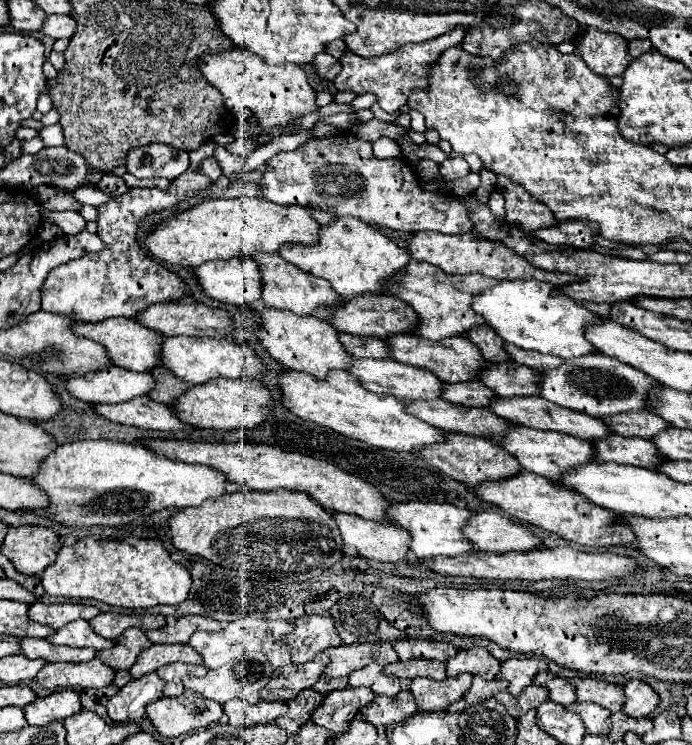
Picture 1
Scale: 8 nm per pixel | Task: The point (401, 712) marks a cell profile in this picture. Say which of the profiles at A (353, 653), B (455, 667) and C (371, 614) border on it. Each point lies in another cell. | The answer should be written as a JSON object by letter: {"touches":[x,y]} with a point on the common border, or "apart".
{"A":"apart","B":"apart","C":"apart"}

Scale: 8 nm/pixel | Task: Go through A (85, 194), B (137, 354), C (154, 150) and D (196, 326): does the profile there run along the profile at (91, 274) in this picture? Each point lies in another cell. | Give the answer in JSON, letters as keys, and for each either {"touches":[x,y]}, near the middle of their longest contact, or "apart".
{"A":{"touches":[104,202]},"B":{"touches":[104,319]},"C":{"touches":[185,170]},"D":{"touches":[152,305]}}

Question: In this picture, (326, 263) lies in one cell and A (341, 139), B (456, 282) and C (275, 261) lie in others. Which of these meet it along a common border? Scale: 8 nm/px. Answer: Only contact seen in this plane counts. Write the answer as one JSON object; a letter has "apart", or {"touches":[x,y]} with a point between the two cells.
{"A":{"touches":[353,216]},"B":{"touches":[403,268]},"C":{"touches":[312,274]}}

